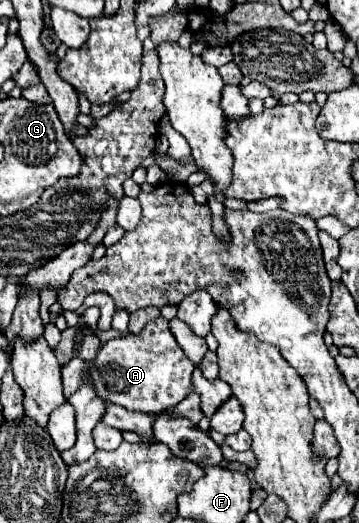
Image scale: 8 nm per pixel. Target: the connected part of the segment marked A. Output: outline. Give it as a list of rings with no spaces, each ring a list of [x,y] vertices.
[[[157,317],[143,329],[143,335],[129,333],[103,343],[93,363],[83,363],[81,359],[73,357],[61,369],[63,395],[65,399],[69,399],[83,383],[91,383],[95,387],[95,393],[103,401],[149,415],[161,413],[175,407],[191,393],[193,367],[195,365],[183,355],[183,349],[175,343],[175,337],[167,327],[167,319]]]

